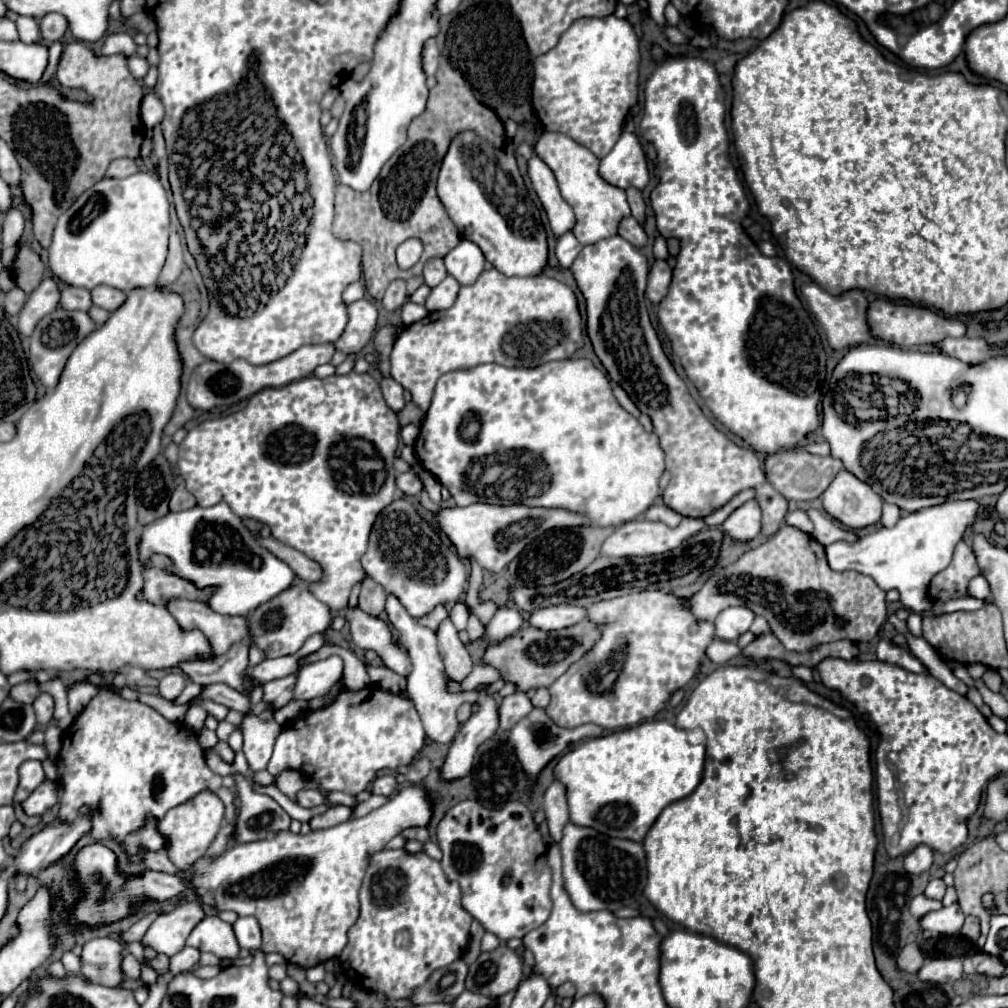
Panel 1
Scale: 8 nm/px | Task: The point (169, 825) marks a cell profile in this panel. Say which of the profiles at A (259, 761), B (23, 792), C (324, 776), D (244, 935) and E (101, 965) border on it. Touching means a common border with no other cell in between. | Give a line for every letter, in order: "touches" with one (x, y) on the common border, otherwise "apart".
A: apart
B: apart
C: apart
D: apart
E: apart

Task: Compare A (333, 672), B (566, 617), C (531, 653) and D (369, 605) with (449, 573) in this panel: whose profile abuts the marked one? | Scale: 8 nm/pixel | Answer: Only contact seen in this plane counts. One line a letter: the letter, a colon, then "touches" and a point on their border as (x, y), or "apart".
A: apart
B: apart
C: apart
D: touches (377, 583)

